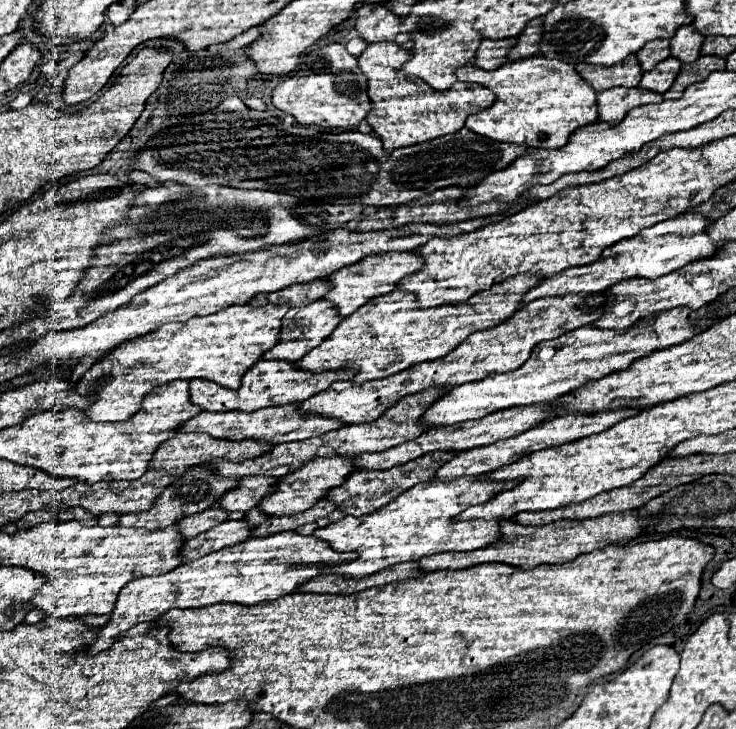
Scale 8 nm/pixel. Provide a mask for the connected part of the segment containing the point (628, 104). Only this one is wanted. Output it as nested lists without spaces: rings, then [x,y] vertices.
[[[610,88],[598,94],[598,114],[600,120],[618,124],[632,108],[652,102],[662,102],[664,96],[644,88]]]

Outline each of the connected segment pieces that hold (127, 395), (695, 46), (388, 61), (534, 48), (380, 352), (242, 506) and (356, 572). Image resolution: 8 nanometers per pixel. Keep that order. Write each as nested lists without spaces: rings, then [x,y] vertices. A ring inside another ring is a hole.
[[[248,304],[230,306],[208,316],[192,318],[186,324],[164,324],[162,328],[140,336],[138,340],[122,344],[122,348],[116,348],[96,362],[78,382],[78,392],[88,392],[98,380],[104,376],[108,378],[106,384],[100,384],[94,390],[96,398],[84,410],[86,416],[94,422],[130,420],[142,408],[142,400],[152,392],[152,388],[168,384],[176,378],[202,378],[236,390],[242,384],[244,372],[252,368],[264,352],[272,350],[274,344],[280,342],[282,318],[288,308],[288,304],[266,304],[260,308]]]
[[[691,24],[682,26],[674,34],[674,38],[670,40],[670,44],[672,44],[672,56],[676,60],[682,60],[684,64],[686,62],[694,62],[700,56],[702,42],[704,42],[704,36],[694,26]]]
[[[394,42],[370,44],[358,58],[360,70],[368,76],[368,94],[372,100],[372,110],[366,120],[374,128],[374,134],[382,140],[386,150],[396,150],[402,146],[420,144],[444,134],[458,132],[470,114],[490,108],[496,102],[496,94],[478,84],[460,84],[458,90],[434,92],[424,80],[412,82],[402,76],[402,62],[410,56],[408,50]]]
[[[534,18],[522,36],[518,36],[518,44],[510,50],[510,60],[524,60],[530,56],[540,54],[540,40],[542,40],[542,18]]]
[[[528,272],[506,280],[506,284],[496,284],[486,292],[478,292],[466,302],[426,310],[408,310],[410,303],[416,300],[416,295],[394,290],[386,296],[378,296],[378,300],[370,300],[370,304],[354,312],[354,316],[344,318],[342,324],[332,332],[330,340],[324,340],[318,348],[314,348],[314,352],[308,352],[296,364],[298,368],[310,372],[358,368],[358,376],[354,376],[354,382],[392,376],[418,362],[430,362],[446,356],[472,332],[488,330],[506,322],[516,310],[522,308],[524,294],[538,286],[542,280],[542,274]]]
[[[246,476],[242,478],[242,488],[238,492],[226,492],[226,496],[220,500],[220,506],[228,512],[242,510],[248,512],[256,508],[270,492],[276,490],[278,478],[274,476]]]
[[[464,476],[458,480],[430,480],[416,484],[406,490],[398,500],[390,502],[390,506],[382,508],[382,512],[366,514],[362,518],[346,516],[326,528],[318,528],[314,536],[320,536],[328,542],[336,552],[358,552],[360,558],[342,564],[342,568],[334,568],[334,574],[344,576],[370,576],[372,572],[380,572],[400,562],[420,560],[424,556],[432,556],[438,552],[468,552],[494,544],[500,540],[500,520],[470,520],[470,522],[454,522],[458,512],[464,512],[468,506],[486,504],[496,494],[510,490],[518,484],[518,480],[494,482],[484,480],[480,476]]]

